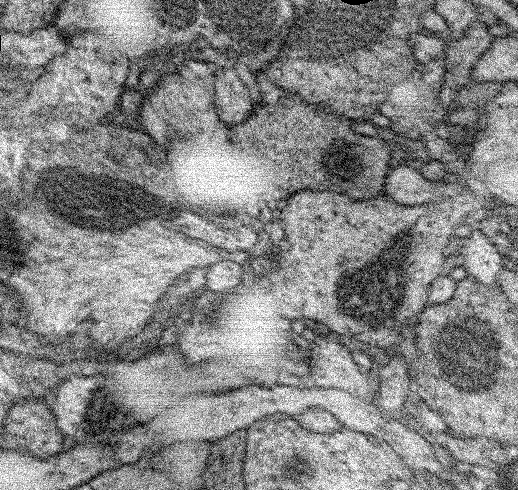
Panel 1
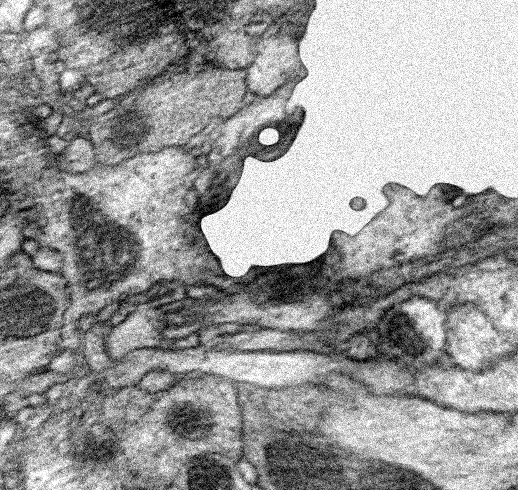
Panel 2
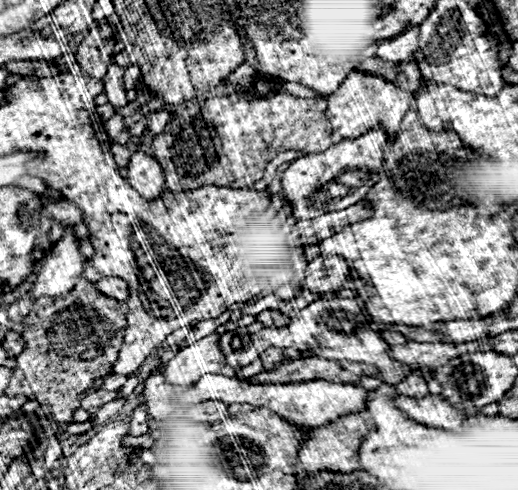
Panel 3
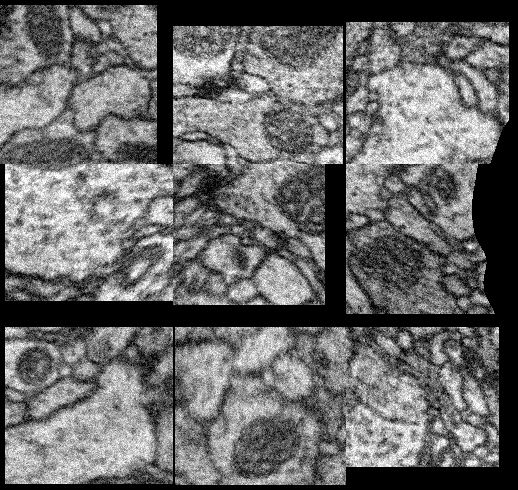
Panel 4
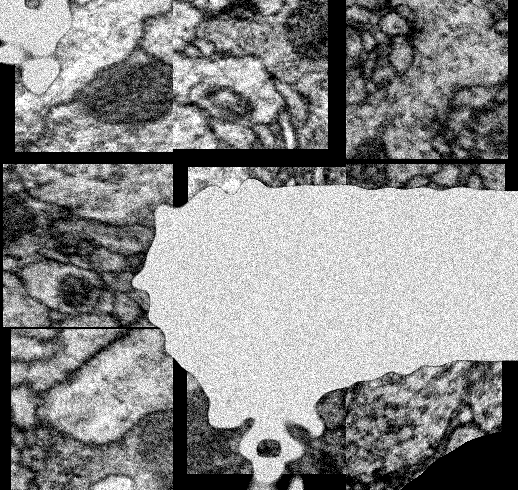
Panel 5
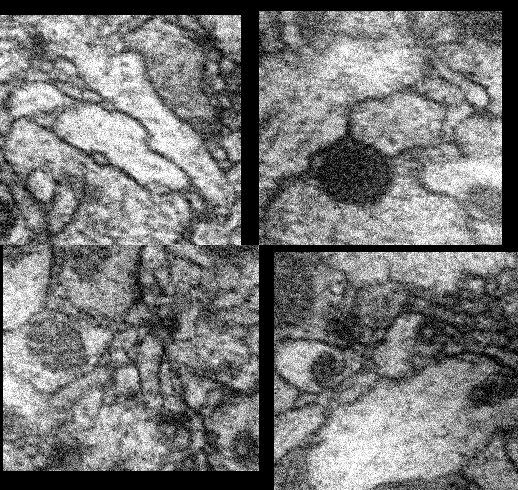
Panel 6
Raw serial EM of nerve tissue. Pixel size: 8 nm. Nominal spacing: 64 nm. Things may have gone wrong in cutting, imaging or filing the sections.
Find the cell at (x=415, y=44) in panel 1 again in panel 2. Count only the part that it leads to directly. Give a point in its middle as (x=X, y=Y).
(x=40, y=46)

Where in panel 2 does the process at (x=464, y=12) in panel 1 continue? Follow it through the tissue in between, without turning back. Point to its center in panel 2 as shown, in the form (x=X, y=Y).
(x=8, y=19)

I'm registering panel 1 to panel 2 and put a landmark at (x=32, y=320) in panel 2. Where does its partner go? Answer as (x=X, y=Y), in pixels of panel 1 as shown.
(x=456, y=364)

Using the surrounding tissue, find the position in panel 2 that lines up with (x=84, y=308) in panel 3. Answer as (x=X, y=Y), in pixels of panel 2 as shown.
(x=25, y=284)

